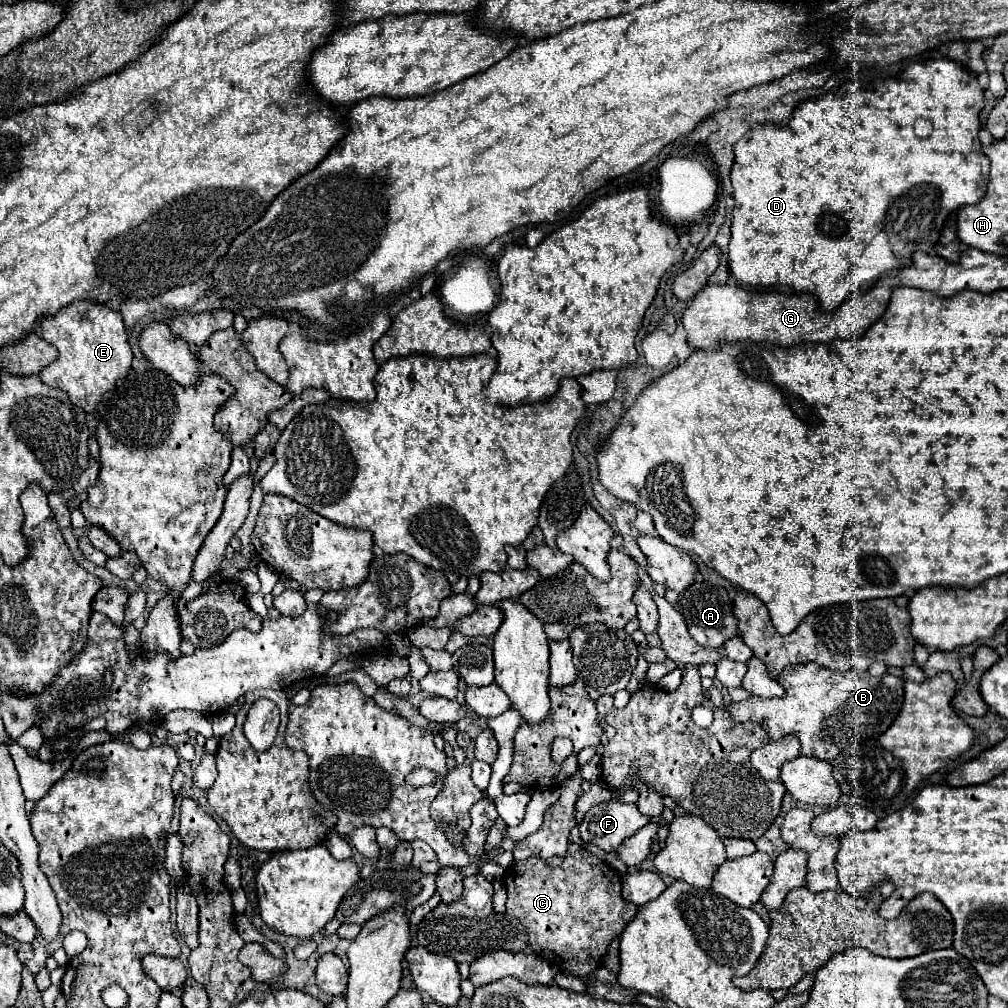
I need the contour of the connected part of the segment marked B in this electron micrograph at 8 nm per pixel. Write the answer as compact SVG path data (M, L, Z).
M804 663L786 667L778 675L778 683L786 691L782 697L762 699L752 695L746 701L730 701L726 711L734 723L758 723L772 741L794 733L800 739L800 755L822 761L832 761L852 743L882 735L896 719L904 701L904 681L888 673L882 677L860 671L838 673L818 667L818 663Z

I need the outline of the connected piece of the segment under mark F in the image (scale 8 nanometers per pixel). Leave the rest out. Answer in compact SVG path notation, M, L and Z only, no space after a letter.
M606 801L596 803L586 813L580 825L580 837L586 843L600 847L602 851L616 851L626 837L632 837L638 829L650 823L650 817L642 815L634 803Z

